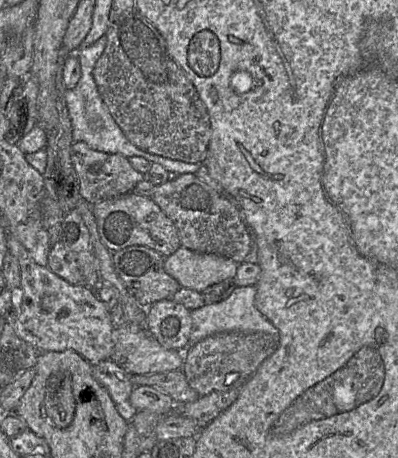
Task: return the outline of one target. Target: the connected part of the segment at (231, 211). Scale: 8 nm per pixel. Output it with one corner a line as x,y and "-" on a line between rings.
186,173
173,180
155,186
150,197
174,223
182,247
197,253
216,254
232,259
238,264
244,262
251,250
251,237
246,224
242,221
239,209
227,198
201,181
195,174

